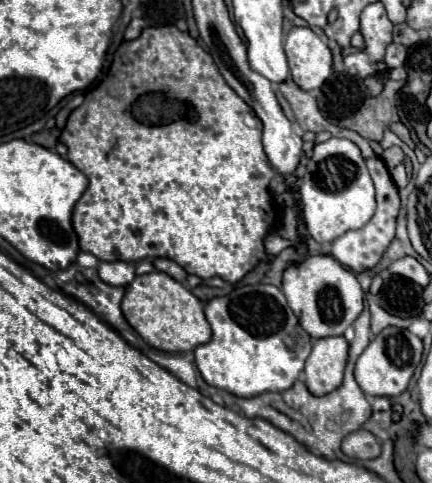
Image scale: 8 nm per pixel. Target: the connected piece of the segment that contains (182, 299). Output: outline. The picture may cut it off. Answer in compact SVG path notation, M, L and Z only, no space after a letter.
M159 270L135 276L135 280L127 284L123 316L149 346L163 352L191 352L211 338L211 326L203 314L201 302L183 284Z

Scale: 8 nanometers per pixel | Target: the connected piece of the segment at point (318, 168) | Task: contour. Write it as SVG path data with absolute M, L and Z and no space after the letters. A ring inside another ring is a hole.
M331 138L313 148L299 192L307 230L321 246L331 244L349 230L363 228L375 212L375 190L365 160L359 148L345 138Z

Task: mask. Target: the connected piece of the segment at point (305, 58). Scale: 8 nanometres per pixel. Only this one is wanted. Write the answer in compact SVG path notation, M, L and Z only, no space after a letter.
M293 28L285 38L293 82L301 90L321 88L331 76L331 50L311 28Z

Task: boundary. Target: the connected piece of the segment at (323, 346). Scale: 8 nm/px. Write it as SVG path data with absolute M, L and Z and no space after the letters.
M343 336L319 338L305 362L305 384L315 396L335 390L343 380L349 344Z

